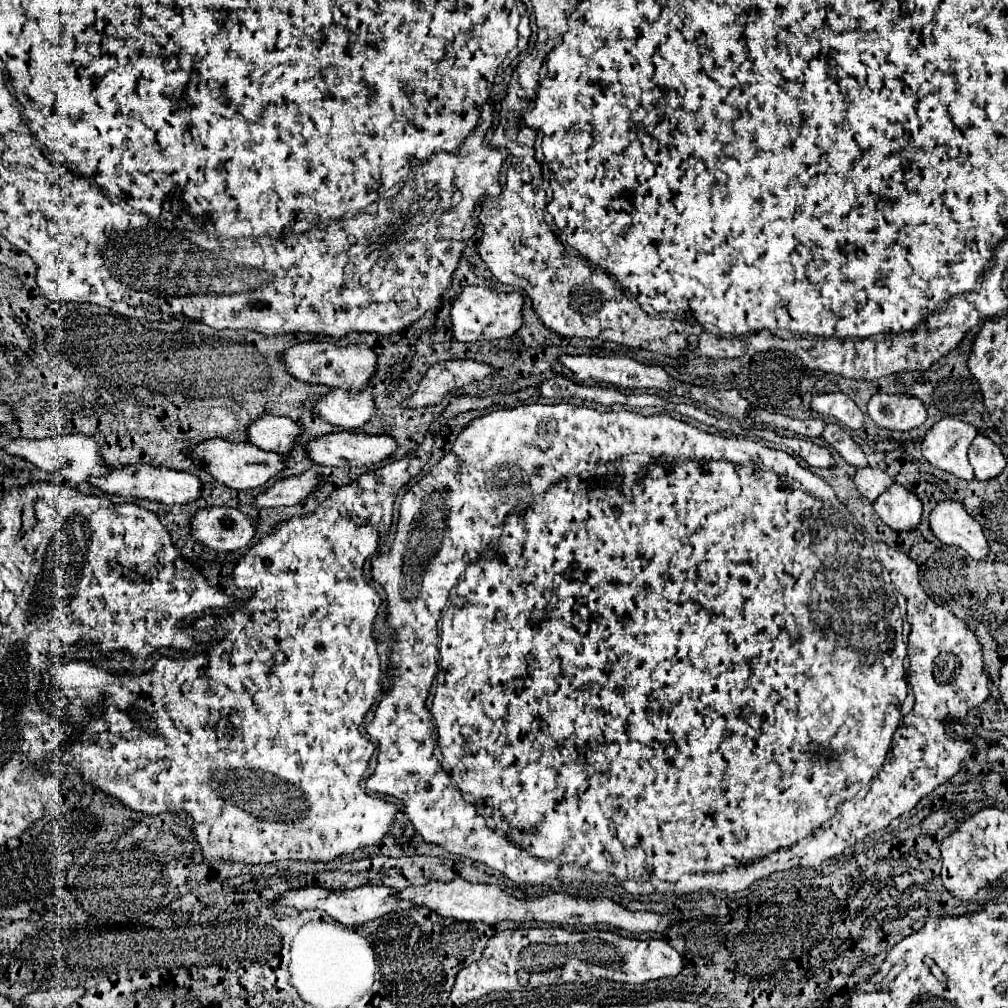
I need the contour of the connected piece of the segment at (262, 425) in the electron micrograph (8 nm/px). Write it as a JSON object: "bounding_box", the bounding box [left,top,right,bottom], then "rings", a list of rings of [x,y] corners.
{"bounding_box":[246,416,302,454],"rings":[[[264,416],[246,428],[248,440],[252,444],[276,454],[288,454],[300,432],[302,430],[298,424],[282,416]]]}

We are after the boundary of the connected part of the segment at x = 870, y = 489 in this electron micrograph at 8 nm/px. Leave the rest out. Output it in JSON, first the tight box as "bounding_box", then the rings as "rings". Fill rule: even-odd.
{"bounding_box":[854,468,892,502],"rings":[[[858,468],[856,474],[854,474],[854,482],[856,482],[856,488],[870,500],[874,502],[890,484],[892,484],[892,478],[888,478],[888,474],[884,474],[882,470],[876,470],[876,468]]]}

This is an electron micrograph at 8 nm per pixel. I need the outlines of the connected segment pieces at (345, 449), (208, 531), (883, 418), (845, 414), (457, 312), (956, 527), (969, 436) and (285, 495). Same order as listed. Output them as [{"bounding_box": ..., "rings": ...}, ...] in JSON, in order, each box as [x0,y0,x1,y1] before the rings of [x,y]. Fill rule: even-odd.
[{"bounding_box":[306,432,396,466],"rings":[[[332,432],[312,438],[306,444],[306,454],[320,466],[364,466],[388,458],[396,450],[396,442],[390,436],[370,436],[352,432]]]},{"bounding_box":[190,508,254,552],"rings":[[[204,508],[190,518],[192,538],[218,552],[236,552],[254,536],[254,522],[234,508]]]},{"bounding_box":[868,394,926,430],"rings":[[[874,394],[868,402],[870,418],[888,430],[912,430],[926,420],[924,402],[910,394]]]},{"bounding_box":[810,392,864,430],"rings":[[[842,392],[818,394],[818,396],[812,398],[810,406],[812,406],[814,412],[820,412],[820,414],[828,414],[828,416],[838,418],[844,426],[848,426],[852,430],[862,428],[864,416],[862,416],[860,408],[856,406],[856,402],[850,396],[846,396]]]},{"bounding_box":[450,286,522,342],"rings":[[[464,286],[462,292],[450,302],[454,338],[458,342],[510,338],[522,326],[520,308],[522,308],[520,292],[496,292],[480,286]]]},{"bounding_box":[930,500,988,560],"rings":[[[956,500],[938,502],[938,506],[934,506],[930,512],[930,528],[942,544],[960,546],[976,560],[988,554],[982,526],[966,512],[966,506]]]},{"bounding_box":[922,416,978,480],"rings":[[[950,416],[942,418],[926,432],[922,440],[922,454],[932,466],[962,480],[972,480],[974,470],[968,462],[968,446],[976,434],[978,430],[968,422]]]},{"bounding_box":[252,468,320,508],"rings":[[[310,468],[302,474],[294,474],[294,476],[276,480],[266,492],[252,498],[252,504],[258,508],[264,508],[264,506],[296,506],[318,484],[320,484],[320,474],[314,468]]]}]

